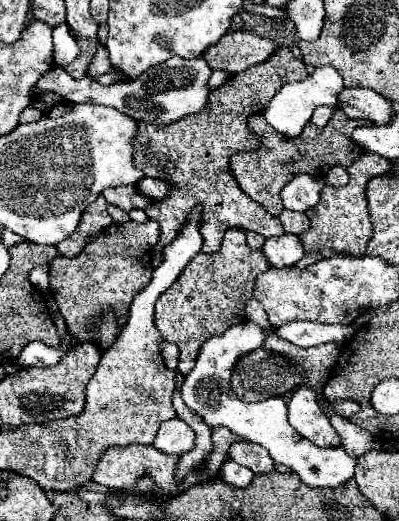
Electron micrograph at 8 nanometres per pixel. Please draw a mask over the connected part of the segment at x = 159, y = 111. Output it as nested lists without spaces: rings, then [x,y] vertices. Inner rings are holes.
[[[174,56],[168,62],[150,68],[140,78],[102,86],[102,84],[94,82],[92,78],[74,80],[60,66],[52,66],[38,80],[36,96],[44,94],[44,92],[58,92],[68,102],[102,104],[102,106],[116,108],[118,112],[122,112],[122,114],[126,114],[134,120],[142,120],[142,122],[150,122],[150,124],[170,124],[170,122],[176,122],[178,118],[186,116],[186,114],[196,114],[196,110],[202,110],[202,106],[206,106],[208,94],[210,94],[206,84],[208,84],[210,72],[212,70],[210,70],[210,66],[206,64],[204,58],[184,60],[184,58]]]

